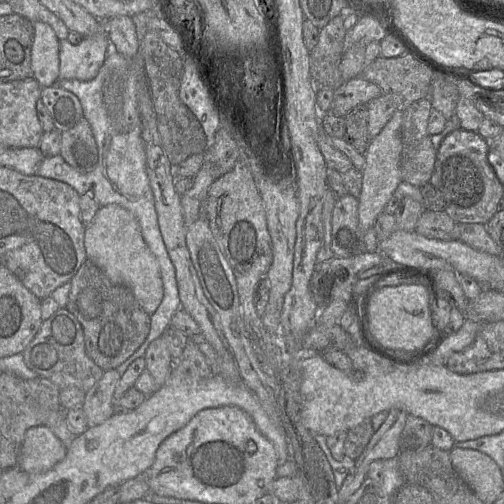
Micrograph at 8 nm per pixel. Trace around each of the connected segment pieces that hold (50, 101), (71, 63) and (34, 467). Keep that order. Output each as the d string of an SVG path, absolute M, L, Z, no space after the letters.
M57 85L42 87L40 99L55 128L61 132L71 129L84 117L79 99L72 92Z
M106 33L83 37L77 45L61 40L59 80L89 81L96 77L111 44Z
M47 426L29 428L19 447L19 469L31 473L44 473L62 461L67 448Z

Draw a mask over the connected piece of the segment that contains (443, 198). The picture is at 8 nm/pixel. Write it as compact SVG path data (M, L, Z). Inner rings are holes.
M452 156L443 165L441 189L430 183L419 189L424 209L442 212L449 204L464 208L475 205L483 195L483 182L477 168L468 158Z

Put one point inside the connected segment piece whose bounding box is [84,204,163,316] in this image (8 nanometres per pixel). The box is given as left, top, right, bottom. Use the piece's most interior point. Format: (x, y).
(113, 241)

